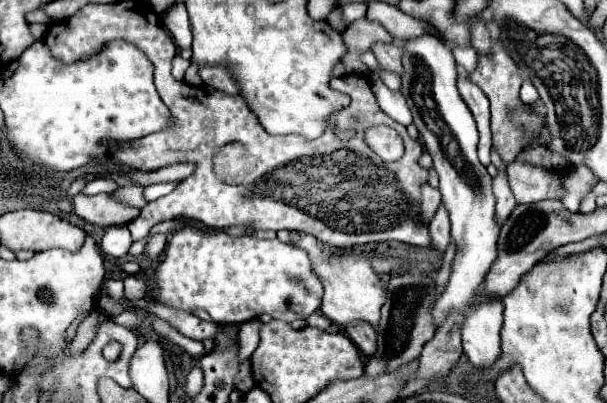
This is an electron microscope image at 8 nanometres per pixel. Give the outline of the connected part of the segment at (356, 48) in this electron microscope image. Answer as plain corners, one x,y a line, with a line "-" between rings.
367,16
355,20
347,30
345,30
345,44
349,44
349,50
353,50
355,54
367,50
375,40
385,40
391,42
393,36
377,22
369,20

